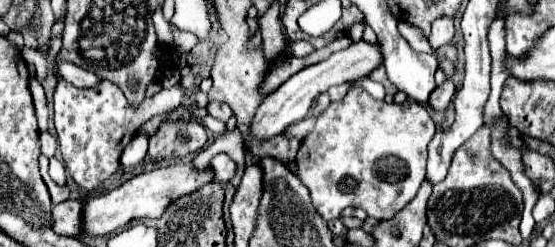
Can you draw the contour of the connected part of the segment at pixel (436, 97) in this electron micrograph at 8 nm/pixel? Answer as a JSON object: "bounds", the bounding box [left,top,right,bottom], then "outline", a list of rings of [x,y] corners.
{"bounds":[428,80,456,112],"outline":[[[446,80],[442,86],[436,86],[434,92],[430,94],[428,108],[434,110],[434,112],[444,112],[444,110],[448,108],[454,92],[456,92],[456,86],[454,86],[450,80]]]}

